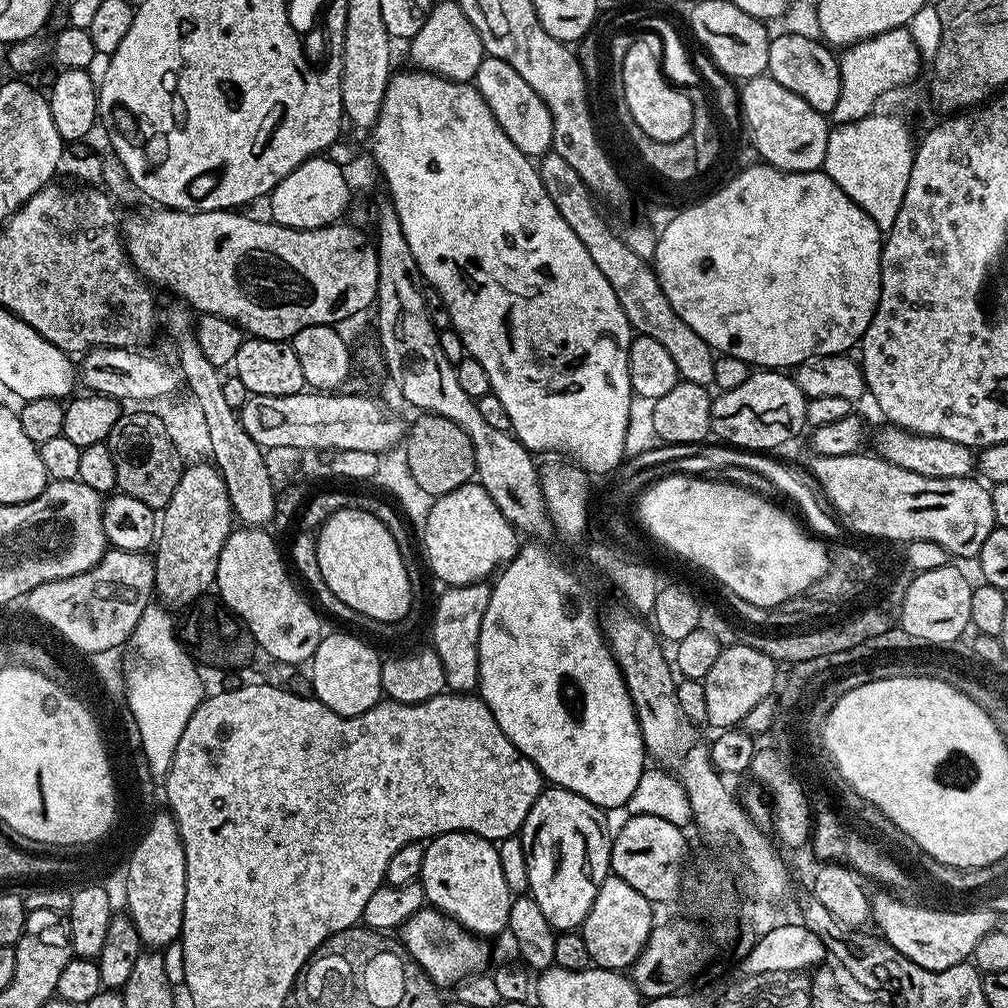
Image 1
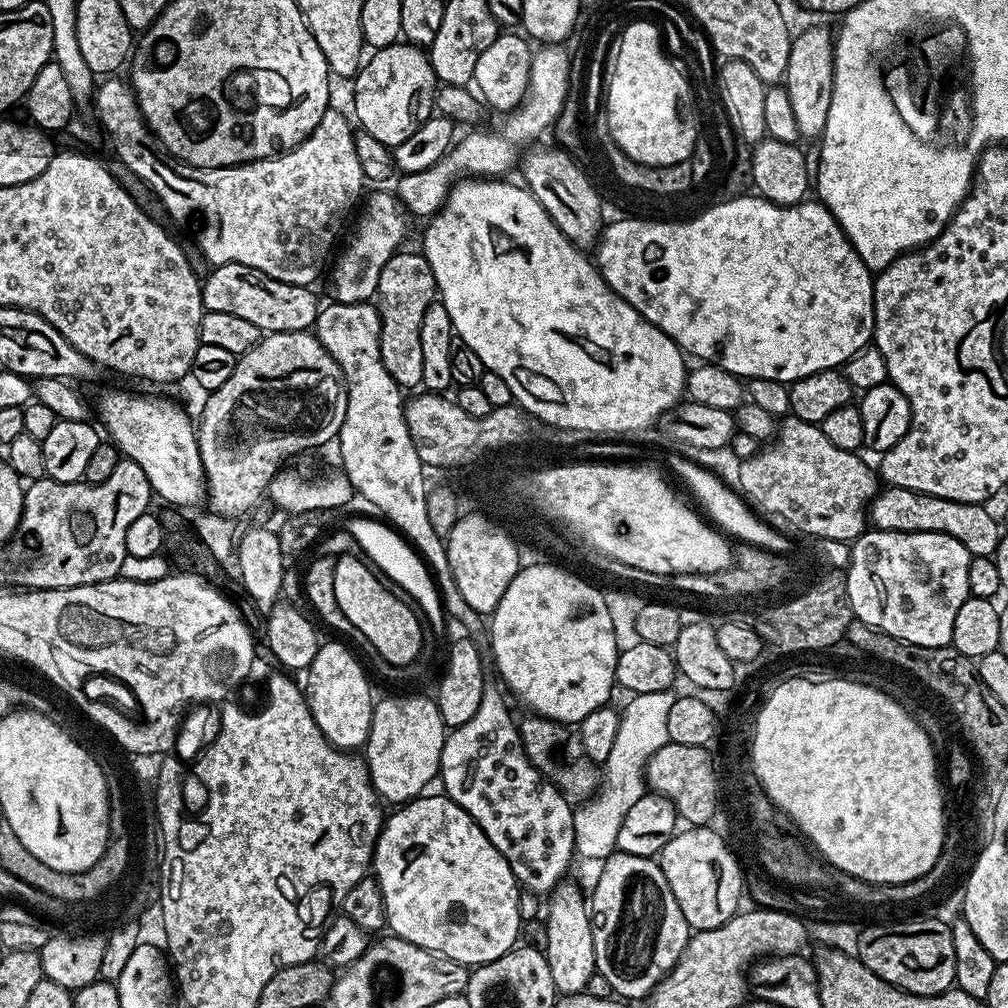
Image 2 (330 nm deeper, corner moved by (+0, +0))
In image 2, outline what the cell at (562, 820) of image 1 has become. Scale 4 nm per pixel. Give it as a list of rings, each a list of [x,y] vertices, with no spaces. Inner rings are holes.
[[[559,883],[550,893],[552,901],[546,904],[544,929],[546,930],[546,946],[543,953],[548,957],[550,978],[554,978],[554,986],[560,994],[580,994],[585,991],[591,975],[597,973],[594,958],[594,934],[590,904],[580,893],[576,884]]]

